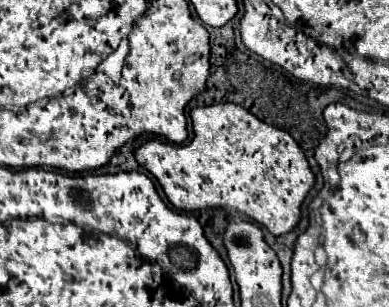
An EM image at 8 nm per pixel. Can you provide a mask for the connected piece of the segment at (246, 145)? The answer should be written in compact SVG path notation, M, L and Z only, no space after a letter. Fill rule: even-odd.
M230 102L193 108L190 116L194 126L194 140L190 144L178 146L154 138L136 150L136 160L158 178L174 208L184 212L200 208L234 208L266 226L276 236L290 232L298 224L300 204L314 184L314 174L296 140L288 132L262 122L248 110Z

